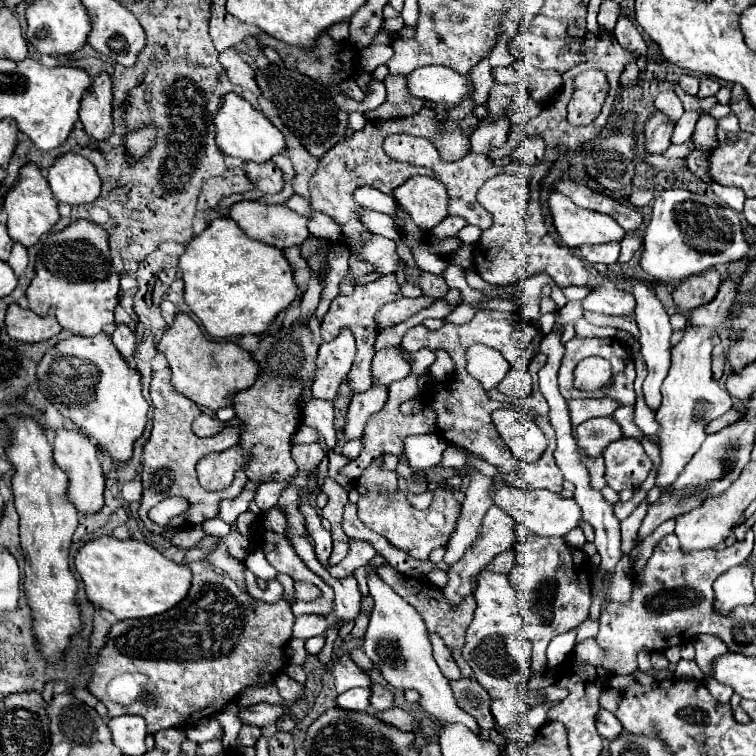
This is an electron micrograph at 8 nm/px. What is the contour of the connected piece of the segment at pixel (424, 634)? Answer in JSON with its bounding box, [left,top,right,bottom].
[362,566,480,734]

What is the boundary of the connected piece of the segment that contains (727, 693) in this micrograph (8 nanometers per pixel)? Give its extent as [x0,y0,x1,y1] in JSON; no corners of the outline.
[706,678,734,704]

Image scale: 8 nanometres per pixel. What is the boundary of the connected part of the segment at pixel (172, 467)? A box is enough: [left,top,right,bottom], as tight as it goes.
[140,370,248,534]

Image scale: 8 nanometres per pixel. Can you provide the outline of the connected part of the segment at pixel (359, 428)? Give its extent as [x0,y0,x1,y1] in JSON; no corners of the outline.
[346,386,388,440]

